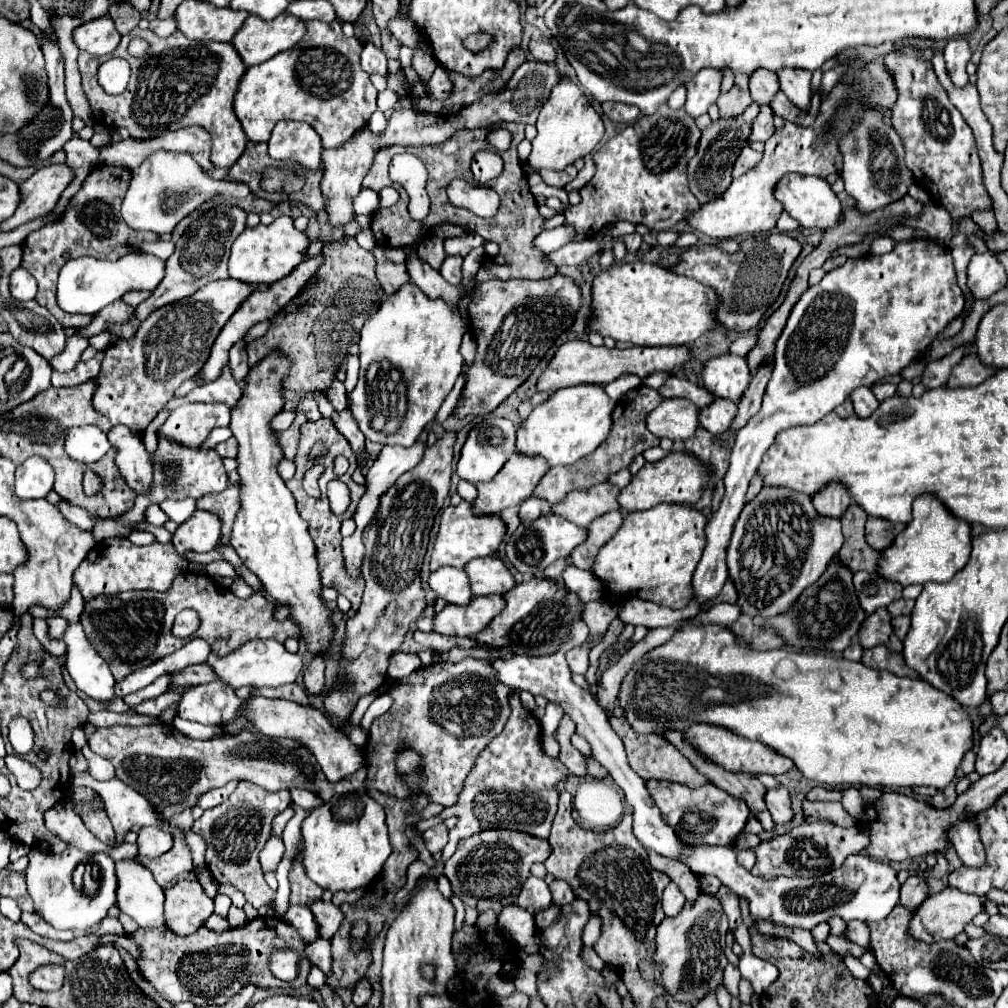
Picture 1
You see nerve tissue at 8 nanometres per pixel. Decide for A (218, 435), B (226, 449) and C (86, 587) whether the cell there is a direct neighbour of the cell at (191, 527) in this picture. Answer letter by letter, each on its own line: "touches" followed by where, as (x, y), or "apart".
A: apart
B: apart
C: touches (176, 550)

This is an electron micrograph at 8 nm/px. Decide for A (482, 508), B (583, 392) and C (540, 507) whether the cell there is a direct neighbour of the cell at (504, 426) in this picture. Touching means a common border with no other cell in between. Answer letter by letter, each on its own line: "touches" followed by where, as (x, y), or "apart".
A: touches (498, 472)
B: touches (515, 440)
C: apart

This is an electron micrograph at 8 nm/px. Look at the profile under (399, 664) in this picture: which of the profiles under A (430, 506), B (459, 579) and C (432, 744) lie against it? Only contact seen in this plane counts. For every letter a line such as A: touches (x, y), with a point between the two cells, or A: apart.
A: touches (388, 664)
B: apart
C: touches (407, 675)

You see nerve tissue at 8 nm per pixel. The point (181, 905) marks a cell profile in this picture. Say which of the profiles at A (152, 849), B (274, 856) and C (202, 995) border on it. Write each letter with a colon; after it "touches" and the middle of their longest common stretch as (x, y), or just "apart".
A: apart
B: apart
C: touches (182, 934)

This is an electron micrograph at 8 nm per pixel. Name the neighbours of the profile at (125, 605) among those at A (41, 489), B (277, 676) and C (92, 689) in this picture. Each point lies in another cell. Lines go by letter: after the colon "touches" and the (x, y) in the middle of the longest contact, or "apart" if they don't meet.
A: apart
B: touches (246, 642)
C: touches (98, 652)

